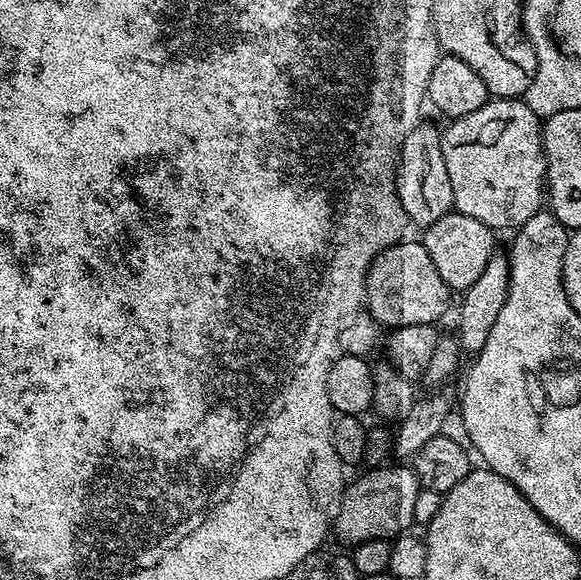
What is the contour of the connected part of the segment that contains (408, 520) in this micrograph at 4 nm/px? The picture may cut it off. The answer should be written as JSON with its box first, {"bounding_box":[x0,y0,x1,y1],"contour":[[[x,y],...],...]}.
{"bounding_box":[332,463,419,546],"contour":[[[390,463],[385,467],[370,467],[363,477],[343,488],[336,512],[332,517],[332,529],[351,546],[372,539],[393,539],[414,525],[412,510],[416,507],[416,495],[419,491],[418,477],[413,468],[406,463]]]}

